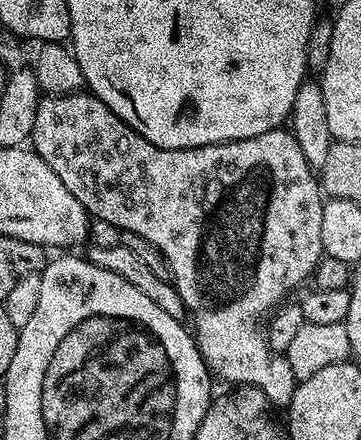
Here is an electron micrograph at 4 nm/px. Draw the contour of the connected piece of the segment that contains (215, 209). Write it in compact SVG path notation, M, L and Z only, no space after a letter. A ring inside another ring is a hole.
M80 90L80 91L77 91L77 92L71 92L71 93L69 93L69 95L68 95L68 96L49 96L49 95L44 95L44 96L43 96L43 97L42 97L42 99L40 99L40 101L39 101L39 105L38 105L38 106L37 106L37 118L36 118L36 119L35 119L35 121L34 121L34 122L33 122L33 134L32 134L32 135L31 135L31 139L30 139L30 141L29 141L29 144L30 144L30 147L31 147L31 148L32 148L32 149L33 149L33 151L35 151L35 152L36 152L36 153L37 153L37 155L38 155L38 156L40 156L40 158L41 158L41 159L43 159L43 160L44 160L44 162L46 162L46 164L47 164L47 165L48 165L48 166L49 166L49 170L53 170L53 171L54 171L54 172L55 172L55 173L56 173L56 174L57 174L57 178L61 178L61 182L65 182L65 190L69 190L69 194L73 194L73 198L77 198L77 202L81 202L81 206L82 206L82 207L83 207L83 209L85 209L85 210L86 210L86 212L87 212L87 215L88 215L88 217L91 217L91 218L94 218L94 219L95 219L95 216L96 216L96 218L97 218L97 219L99 219L99 220L104 220L104 222L105 222L105 223L107 223L107 224L112 224L112 226L113 226L113 227L115 227L115 228L120 228L120 230L121 230L121 231L123 231L123 232L132 232L132 234L133 234L133 235L135 235L135 236L140 236L140 238L141 238L141 239L143 239L143 240L144 240L144 242L145 242L145 243L147 243L147 244L152 244L152 246L153 246L153 247L155 247L155 248L156 248L156 250L157 250L157 251L159 251L159 252L163 252L163 256L164 256L164 258L165 258L165 259L167 259L167 268L168 268L168 269L167 269L167 268L166 268L166 271L167 271L167 272L168 272L168 273L169 273L169 279L170 279L170 281L171 281L171 283L172 283L172 284L174 284L174 285L175 285L175 289L176 289L176 290L177 290L177 294L178 294L178 295L179 295L179 296L180 296L180 298L182 298L182 299L183 299L183 307L184 307L184 309L186 309L186 311L187 311L187 312L188 312L188 313L189 313L189 316L190 316L190 312L191 312L191 320L192 320L192 322L193 322L193 323L195 323L195 328L194 328L194 327L193 327L193 335L194 335L194 338L195 338L195 345L196 345L196 346L197 346L197 347L199 347L199 353L200 353L200 354L201 354L201 355L202 355L202 356L203 356L203 359L204 359L204 360L206 360L206 362L207 362L207 370L208 370L208 372L210 372L210 373L211 373L211 375L212 375L212 377L214 377L214 379L215 379L215 380L216 380L216 381L219 381L219 380L224 380L224 382L225 382L225 383L227 383L227 384L229 384L229 385L228 385L228 386L240 386L240 385L247 385L247 386L249 386L249 387L257 387L257 388L260 388L260 390L262 390L262 391L263 391L263 392L264 392L264 393L265 393L265 395L267 395L267 396L268 396L268 400L269 400L269 402L270 402L270 403L271 403L271 405L273 405L273 406L274 406L274 407L275 407L275 408L276 408L276 409L279 409L279 410L283 410L283 409L286 409L286 406L287 406L287 404L288 404L288 402L290 402L290 400L291 400L291 396L292 396L292 395L293 395L293 394L294 394L294 393L295 393L295 386L296 386L296 383L297 383L297 381L296 381L296 378L295 378L295 376L294 376L294 374L293 374L293 369L292 369L292 367L291 367L291 365L290 365L290 362L289 362L289 361L288 361L288 360L287 360L287 358L286 358L286 355L283 355L283 354L273 354L273 353L272 353L272 351L271 351L271 342L270 342L270 339L269 339L269 336L268 336L268 333L267 333L267 332L266 332L266 331L265 331L265 321L266 321L266 320L267 320L267 319L268 319L268 317L270 317L270 316L271 316L271 315L272 315L272 312L273 312L273 309L274 309L274 308L275 308L275 307L276 307L276 305L278 305L278 304L279 304L279 303L280 303L280 301L282 301L282 300L283 300L283 299L284 299L284 298L287 298L287 297L283 297L283 298L282 298L282 296L287 296L287 295L289 295L289 294L290 294L290 292L291 292L291 291L293 291L293 290L294 290L294 288L295 288L295 287L297 287L297 286L298 286L298 284L299 284L299 283L301 283L301 282L302 282L302 280L303 280L303 279L305 279L305 278L306 278L306 276L307 276L307 279L308 279L308 277L310 277L310 276L311 276L311 275L312 275L312 273L314 273L314 271L315 271L315 267L316 267L316 266L317 266L317 265L318 265L318 264L319 264L319 262L320 262L320 260L322 260L322 259L323 259L323 257L324 257L324 254L323 254L323 247L322 247L322 246L321 246L321 210L322 210L322 209L323 209L323 202L324 202L324 199L325 199L325 196L324 196L324 193L323 193L323 192L322 192L322 191L321 191L321 180L320 180L320 177L319 177L319 176L318 176L318 175L316 175L316 173L315 173L315 172L314 172L314 171L313 171L313 170L312 170L312 169L311 169L311 167L310 167L310 166L309 166L309 162L305 162L305 154L303 154L303 153L302 153L302 152L301 152L301 146L299 146L299 145L298 145L298 144L297 144L297 138L296 138L296 137L295 137L295 135L293 135L293 133L291 133L291 131L290 131L290 130L288 130L288 129L287 129L287 128L286 128L286 127L283 127L283 126L280 126L280 127L277 127L277 128L274 128L274 129L273 129L273 130L269 130L269 131L268 131L268 132L266 132L266 133L265 133L265 134L257 134L257 138L245 138L245 139L244 139L244 140L234 140L234 141L233 141L233 142L225 142L225 143L224 143L224 144L210 144L210 145L209 145L209 146L197 146L197 147L196 147L196 148L162 148L162 147L161 147L161 146L157 146L157 145L156 145L156 144L154 144L154 143L153 143L153 142L149 142L149 141L148 141L148 140L146 140L146 138L144 138L144 137L143 137L143 136L141 136L141 135L139 135L139 132L138 132L138 131L137 131L137 130L133 130L133 129L132 129L132 128L131 128L131 127L130 127L130 126L128 126L128 125L127 125L127 123L125 123L125 121L123 121L123 120L122 120L122 119L121 119L121 118L117 118L117 114L113 114L113 110L109 110L109 106L105 106L105 102L101 102L101 101L100 101L100 100L98 100L98 99L97 99L97 98L96 98L96 96L95 96L95 95L93 95L93 94L92 94L92 93L91 93L91 92L90 92L90 91L87 91L87 90Z

